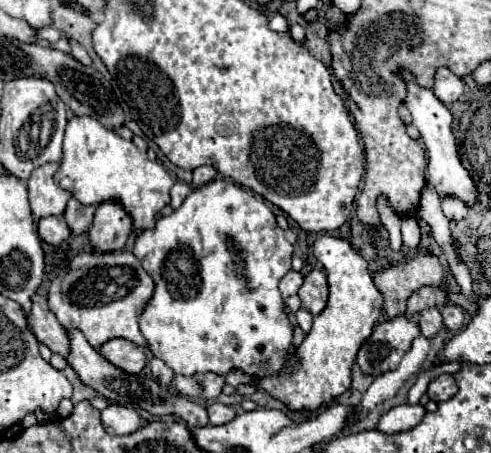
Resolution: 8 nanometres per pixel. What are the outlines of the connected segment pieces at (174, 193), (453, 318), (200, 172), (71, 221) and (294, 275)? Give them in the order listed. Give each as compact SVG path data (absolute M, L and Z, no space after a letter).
M176 181L174 183L174 187L170 189L170 207L172 209L178 209L180 205L182 205L182 201L184 201L184 197L188 195L192 191L192 187L190 185L186 185L186 183L182 183L182 181Z
M450 303L442 307L442 319L444 319L446 329L452 331L452 333L460 331L462 325L464 325L464 313L462 313L462 309L456 307L456 305L450 305Z
M204 165L204 167L198 167L196 171L194 171L194 185L196 187L200 187L200 185L204 185L204 183L208 183L208 181L212 181L214 177L218 175L218 171L212 167L212 165Z
M74 197L68 201L68 207L64 211L64 217L66 217L66 223L70 227L70 231L74 235L80 235L84 231L90 229L92 225L92 217L94 217L94 211L96 211L96 205L82 205L78 203Z
M288 271L288 273L282 277L278 289L280 289L282 297L286 299L286 297L290 297L290 295L296 295L298 289L300 289L300 285L302 285L302 275L300 275L298 271Z

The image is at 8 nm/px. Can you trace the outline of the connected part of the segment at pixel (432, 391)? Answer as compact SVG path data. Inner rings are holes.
M444 373L444 375L440 375L440 377L430 381L428 395L430 395L432 401L440 403L440 401L448 401L450 397L454 397L456 389L458 389L458 385L456 385L454 377L450 373Z

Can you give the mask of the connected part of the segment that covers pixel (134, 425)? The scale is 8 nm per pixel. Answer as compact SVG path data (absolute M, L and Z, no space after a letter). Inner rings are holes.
M108 405L102 411L102 425L110 435L130 435L144 427L136 409L124 405Z

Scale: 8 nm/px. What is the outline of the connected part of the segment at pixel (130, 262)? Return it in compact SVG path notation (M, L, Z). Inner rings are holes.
M130 251L80 253L70 261L66 273L58 275L48 291L48 307L66 329L80 329L94 349L102 343L122 337L134 345L146 345L138 329L138 319L154 293L154 281ZM82 263L82 267L72 267Z

